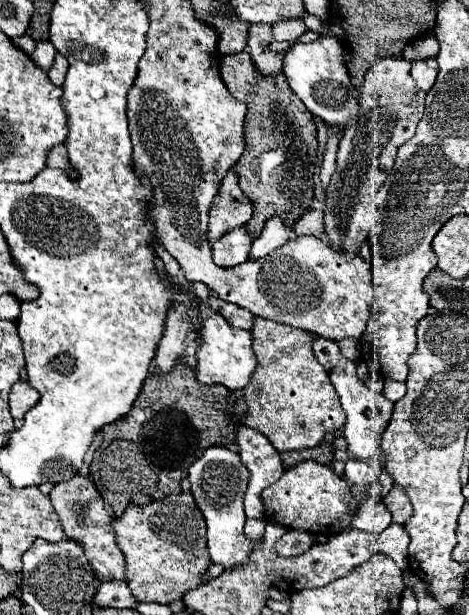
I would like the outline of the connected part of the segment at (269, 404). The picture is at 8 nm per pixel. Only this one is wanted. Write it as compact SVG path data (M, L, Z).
M261 317L255 319L251 335L253 335L253 351L257 357L257 367L255 367L255 373L249 381L249 385L243 389L243 397L249 407L243 423L247 427L263 433L279 453L315 447L321 443L321 439L327 433L341 429L345 425L345 412L341 407L335 387L329 383L327 371L321 367L321 363L313 355L311 343L313 343L315 335L309 331L303 331L303 329L289 327L289 325L265 321Z

